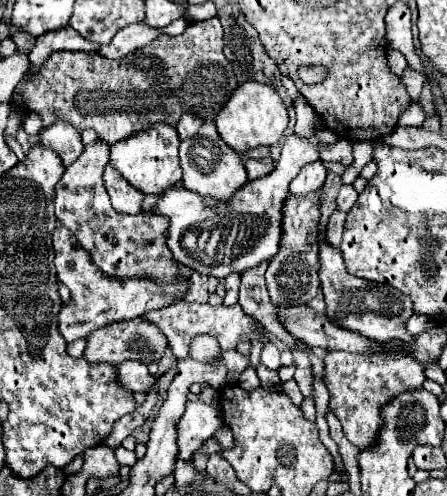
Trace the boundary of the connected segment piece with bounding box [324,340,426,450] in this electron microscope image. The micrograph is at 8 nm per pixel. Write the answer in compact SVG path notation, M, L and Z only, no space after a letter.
M390 340L388 354L350 354L342 350L330 350L324 358L326 364L326 384L330 392L330 410L338 416L346 438L360 450L372 448L378 442L378 432L382 428L382 408L390 404L392 398L404 392L420 390L426 376L418 360L398 354L404 340Z

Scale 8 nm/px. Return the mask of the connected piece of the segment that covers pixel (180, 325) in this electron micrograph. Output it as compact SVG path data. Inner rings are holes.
M176 302L176 304L170 304L166 308L160 308L160 310L150 310L144 314L146 320L150 320L152 324L156 324L164 334L166 338L170 340L170 348L174 352L176 358L180 360L186 360L186 356L190 356L190 344L194 342L194 336L200 336L200 334L210 334L214 336L220 346L224 350L236 350L238 342L240 340L254 340L254 338L260 338L262 340L262 356L260 356L260 362L266 366L266 368L280 368L280 350L278 346L270 340L268 332L264 330L264 326L254 320L252 316L248 316L240 304L236 306L218 306L218 308L212 308L210 304L198 304L198 302Z

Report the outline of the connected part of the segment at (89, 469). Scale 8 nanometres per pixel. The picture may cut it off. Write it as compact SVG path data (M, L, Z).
M94 446L84 452L84 466L82 466L82 476L84 480L88 478L98 478L106 480L110 476L116 476L120 470L120 464L114 456L114 450L108 446Z

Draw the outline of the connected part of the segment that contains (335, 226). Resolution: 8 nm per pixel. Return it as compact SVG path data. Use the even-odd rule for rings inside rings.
M338 208L332 212L330 216L330 222L328 222L328 240L338 246L340 244L340 238L342 238L342 230L344 230L344 220L346 220L346 214L342 214Z

